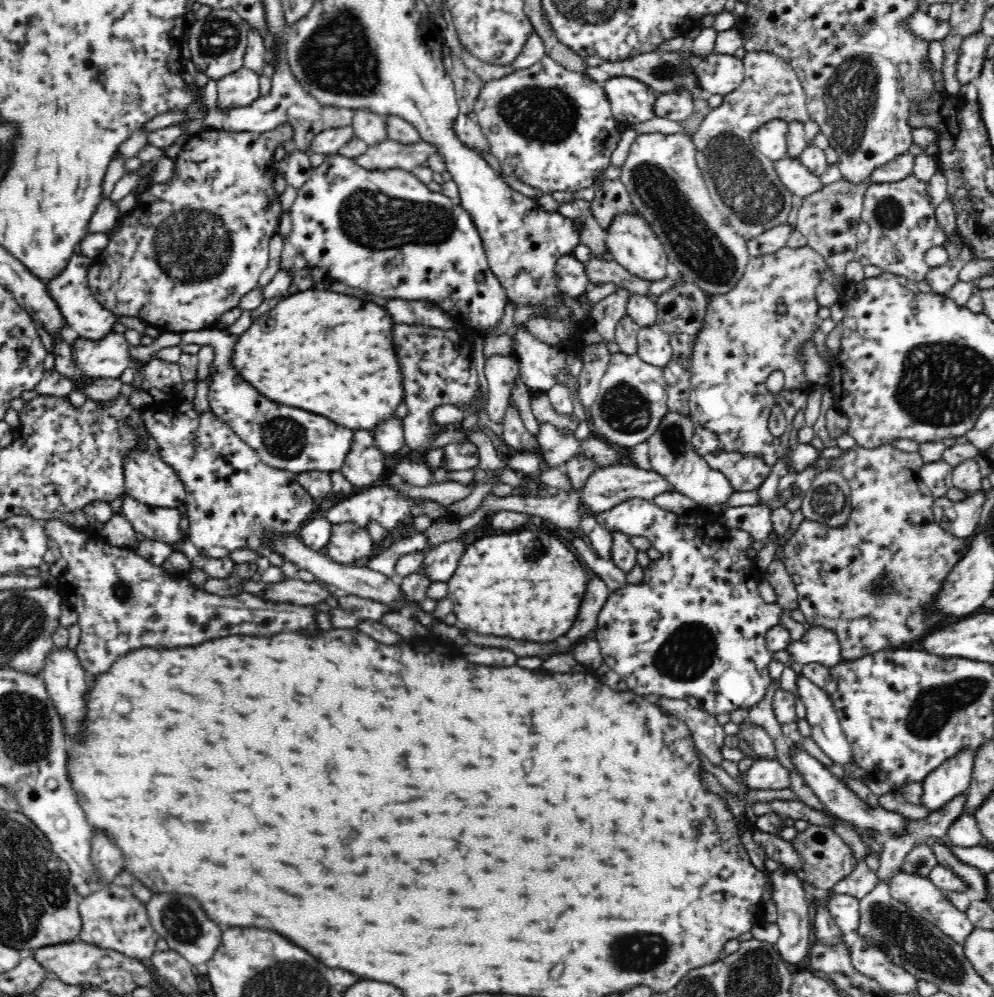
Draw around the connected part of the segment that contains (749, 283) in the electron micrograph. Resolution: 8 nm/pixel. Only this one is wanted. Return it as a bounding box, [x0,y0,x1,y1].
[689,245,827,467]

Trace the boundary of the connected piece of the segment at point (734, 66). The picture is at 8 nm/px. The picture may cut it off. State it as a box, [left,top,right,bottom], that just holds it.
[694,53,745,96]

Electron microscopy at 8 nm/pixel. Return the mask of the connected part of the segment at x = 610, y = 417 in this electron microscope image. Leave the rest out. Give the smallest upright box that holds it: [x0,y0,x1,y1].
[588,353,669,447]

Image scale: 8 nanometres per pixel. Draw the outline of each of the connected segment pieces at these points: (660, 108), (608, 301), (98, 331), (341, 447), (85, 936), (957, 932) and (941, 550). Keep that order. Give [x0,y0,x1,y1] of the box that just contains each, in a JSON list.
[[654,88,694,122],[589,287,631,340],[46,247,117,340],[181,327,354,474],[78,882,159,962],[889,870,972,946],[782,444,969,661]]

